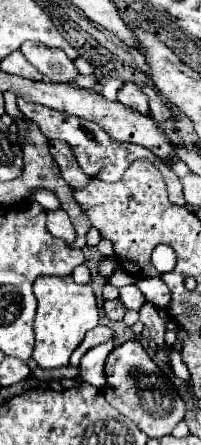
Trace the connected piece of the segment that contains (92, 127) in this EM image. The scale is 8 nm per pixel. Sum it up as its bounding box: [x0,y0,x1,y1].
[17,100,185,206]

